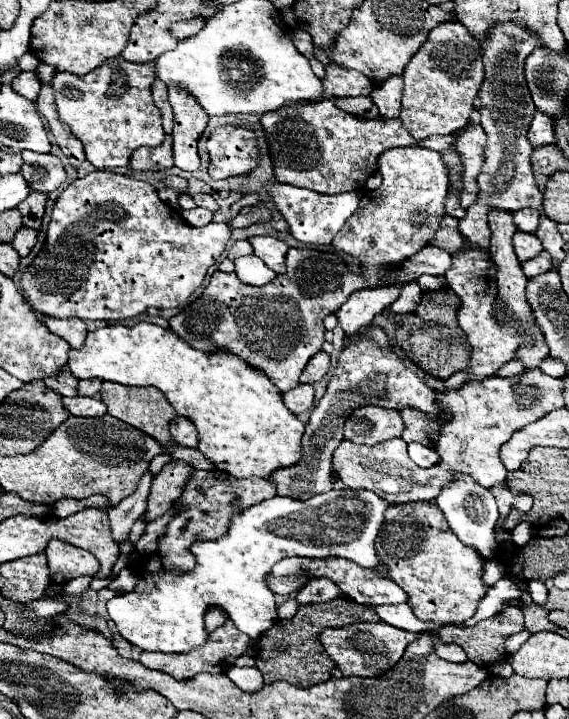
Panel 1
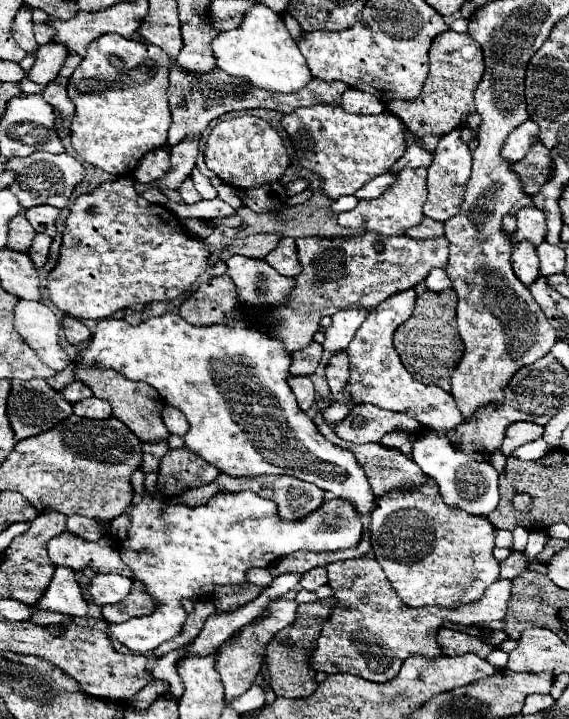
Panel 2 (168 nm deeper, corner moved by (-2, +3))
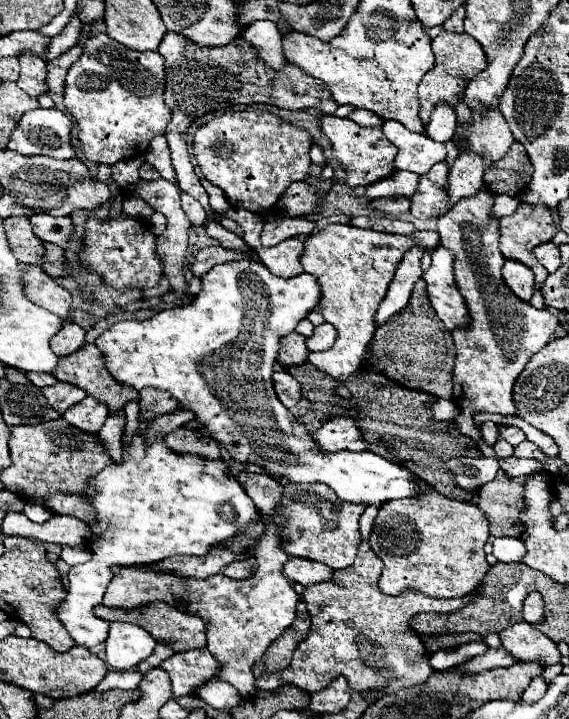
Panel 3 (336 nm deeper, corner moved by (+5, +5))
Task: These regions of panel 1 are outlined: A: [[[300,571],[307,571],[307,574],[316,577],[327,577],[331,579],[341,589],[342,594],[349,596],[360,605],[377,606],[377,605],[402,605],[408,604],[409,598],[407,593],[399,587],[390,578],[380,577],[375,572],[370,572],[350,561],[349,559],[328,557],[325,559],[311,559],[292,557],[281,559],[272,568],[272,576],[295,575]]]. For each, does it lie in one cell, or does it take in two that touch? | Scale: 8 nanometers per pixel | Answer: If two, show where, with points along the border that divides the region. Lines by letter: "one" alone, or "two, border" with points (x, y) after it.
A: one

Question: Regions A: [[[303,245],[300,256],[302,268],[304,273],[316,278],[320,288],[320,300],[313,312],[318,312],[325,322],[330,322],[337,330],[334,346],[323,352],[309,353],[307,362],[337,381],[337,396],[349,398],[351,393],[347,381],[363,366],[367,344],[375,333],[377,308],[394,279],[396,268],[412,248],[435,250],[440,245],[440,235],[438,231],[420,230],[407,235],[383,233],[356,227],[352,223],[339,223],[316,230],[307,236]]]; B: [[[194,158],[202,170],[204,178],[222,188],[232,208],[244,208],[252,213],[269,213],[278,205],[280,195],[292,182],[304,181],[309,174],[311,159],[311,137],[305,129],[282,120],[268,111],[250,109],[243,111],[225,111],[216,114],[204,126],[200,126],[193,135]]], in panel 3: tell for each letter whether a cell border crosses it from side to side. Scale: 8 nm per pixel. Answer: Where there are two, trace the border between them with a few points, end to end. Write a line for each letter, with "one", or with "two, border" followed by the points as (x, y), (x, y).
A: one
B: one

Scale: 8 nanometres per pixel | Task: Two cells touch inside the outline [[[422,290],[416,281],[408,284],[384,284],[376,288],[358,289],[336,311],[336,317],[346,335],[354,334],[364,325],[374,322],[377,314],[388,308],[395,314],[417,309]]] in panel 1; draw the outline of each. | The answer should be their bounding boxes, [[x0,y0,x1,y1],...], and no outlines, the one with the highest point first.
[[388,281,422,314],[336,284,404,335]]

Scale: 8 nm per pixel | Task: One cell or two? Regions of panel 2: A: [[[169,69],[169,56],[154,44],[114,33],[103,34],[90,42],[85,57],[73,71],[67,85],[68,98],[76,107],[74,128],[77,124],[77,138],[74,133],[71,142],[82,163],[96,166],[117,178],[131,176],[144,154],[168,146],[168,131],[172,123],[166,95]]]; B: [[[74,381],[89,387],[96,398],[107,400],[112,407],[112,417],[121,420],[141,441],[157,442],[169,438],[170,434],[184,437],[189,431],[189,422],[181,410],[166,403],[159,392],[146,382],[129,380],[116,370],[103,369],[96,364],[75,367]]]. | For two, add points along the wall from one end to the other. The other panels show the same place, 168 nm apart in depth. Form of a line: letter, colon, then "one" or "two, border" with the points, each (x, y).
A: one
B: two, border (166, 403), (160, 409), (159, 414), (163, 424), (170, 433)

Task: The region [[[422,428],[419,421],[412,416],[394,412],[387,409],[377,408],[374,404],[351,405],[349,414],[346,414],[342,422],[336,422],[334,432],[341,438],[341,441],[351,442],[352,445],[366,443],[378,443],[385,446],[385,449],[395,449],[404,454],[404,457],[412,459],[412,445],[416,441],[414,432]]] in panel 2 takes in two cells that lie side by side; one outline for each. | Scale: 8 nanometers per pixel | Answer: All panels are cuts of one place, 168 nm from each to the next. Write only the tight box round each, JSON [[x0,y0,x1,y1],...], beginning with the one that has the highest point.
[[334,403,422,445],[378,432,416,459]]

